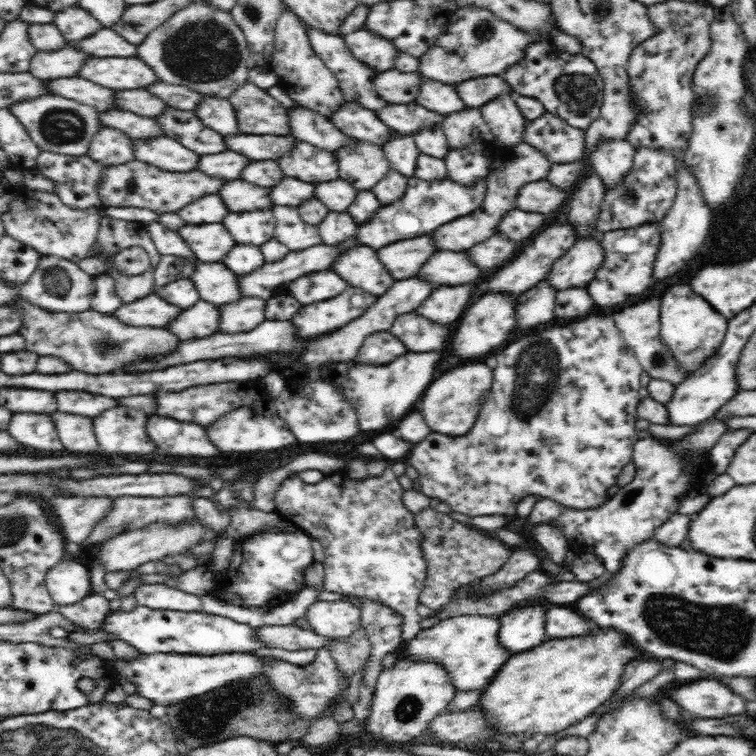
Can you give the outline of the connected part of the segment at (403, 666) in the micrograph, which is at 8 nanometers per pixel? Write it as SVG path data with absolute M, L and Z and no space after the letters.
M406 657L398 658L378 677L371 714L363 723L364 734L374 741L394 745L413 740L427 730L433 718L445 712L456 692L448 671L436 661L412 662Z

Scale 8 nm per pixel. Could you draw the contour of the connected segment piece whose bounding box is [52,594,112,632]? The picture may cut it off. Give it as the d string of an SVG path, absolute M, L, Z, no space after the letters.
M91 594L78 603L67 606L55 606L52 612L62 614L77 625L90 628L92 632L96 632L104 624L102 620L106 620L106 617L112 611L106 598L102 595Z

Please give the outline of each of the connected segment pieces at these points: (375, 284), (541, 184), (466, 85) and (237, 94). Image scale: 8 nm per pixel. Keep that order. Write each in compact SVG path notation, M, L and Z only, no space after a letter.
M352 246L344 250L329 269L344 276L350 286L362 288L378 297L394 284L392 276L388 276L386 268L380 264L376 252L368 246Z
M542 179L520 187L513 208L547 215L560 208L562 202L569 198L568 189L560 190L546 179Z
M502 75L464 80L464 82L453 84L453 88L458 93L458 97L464 101L464 105L469 108L480 108L500 96L510 98L516 96Z
M244 83L231 94L230 102L236 110L240 132L252 134L290 135L288 110L252 83Z

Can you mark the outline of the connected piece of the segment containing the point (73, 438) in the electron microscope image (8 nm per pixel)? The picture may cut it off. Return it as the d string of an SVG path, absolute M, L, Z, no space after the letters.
M54 414L58 436L64 442L64 448L74 452L98 452L98 440L94 434L94 424L90 418L72 416L72 414Z

